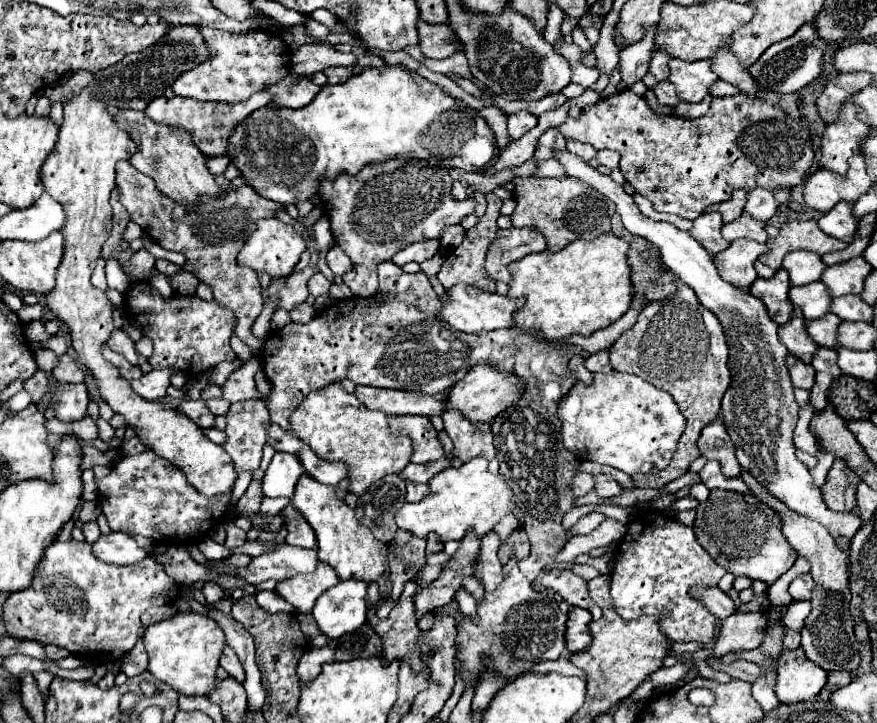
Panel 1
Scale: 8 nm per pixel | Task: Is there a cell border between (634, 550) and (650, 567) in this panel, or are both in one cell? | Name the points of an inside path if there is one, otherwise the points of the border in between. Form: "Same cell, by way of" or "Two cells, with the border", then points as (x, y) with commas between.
Same cell, by way of (645, 555)

